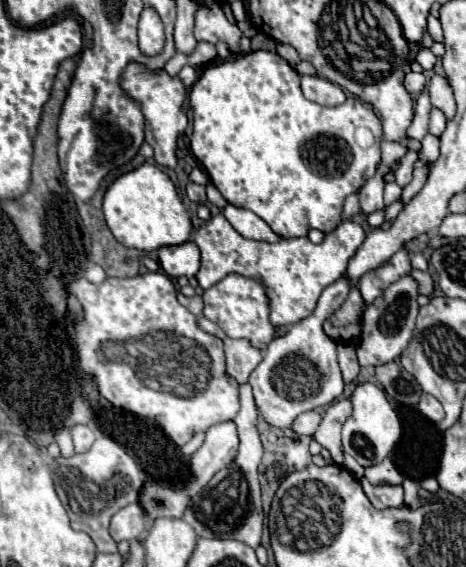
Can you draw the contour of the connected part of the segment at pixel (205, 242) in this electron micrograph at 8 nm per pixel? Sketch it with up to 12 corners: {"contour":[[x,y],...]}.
{"contour":[[224,214],[192,238],[206,290],[262,280],[284,330],[314,312],[366,234],[344,220],[320,244],[240,236]]}

